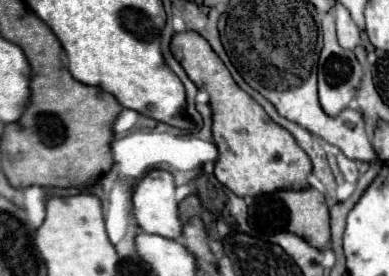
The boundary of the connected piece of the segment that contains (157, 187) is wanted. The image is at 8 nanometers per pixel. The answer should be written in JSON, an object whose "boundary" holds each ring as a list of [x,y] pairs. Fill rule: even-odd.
{"boundary":[[[153,169],[149,171],[133,189],[133,215],[145,233],[161,235],[165,239],[179,239],[183,225],[179,219],[179,205],[175,201],[175,181],[169,171]]]}

